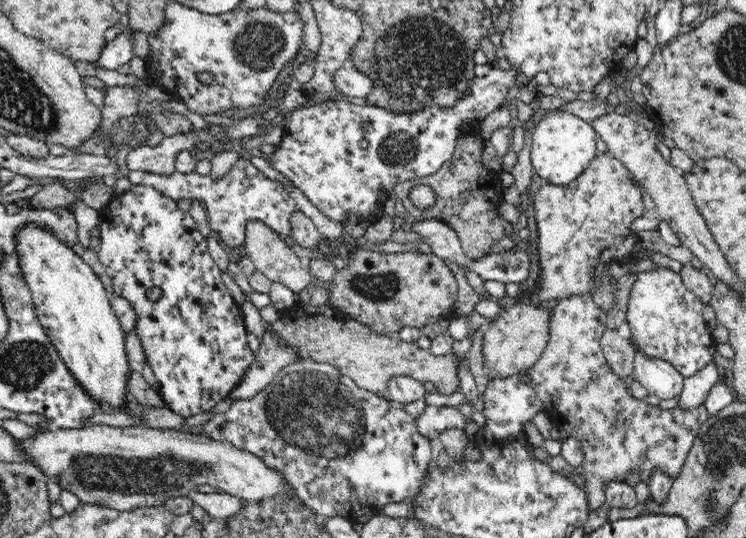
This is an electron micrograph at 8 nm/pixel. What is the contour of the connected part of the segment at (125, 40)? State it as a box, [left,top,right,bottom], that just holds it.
[96,32,135,70]

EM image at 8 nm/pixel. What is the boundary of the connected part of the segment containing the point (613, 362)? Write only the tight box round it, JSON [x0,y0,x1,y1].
[601,329,636,379]

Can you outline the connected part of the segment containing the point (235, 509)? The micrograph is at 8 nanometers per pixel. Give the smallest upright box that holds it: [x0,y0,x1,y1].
[189,491,243,520]

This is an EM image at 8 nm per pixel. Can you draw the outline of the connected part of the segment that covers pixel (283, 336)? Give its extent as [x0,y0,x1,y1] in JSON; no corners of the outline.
[265,306,461,397]

